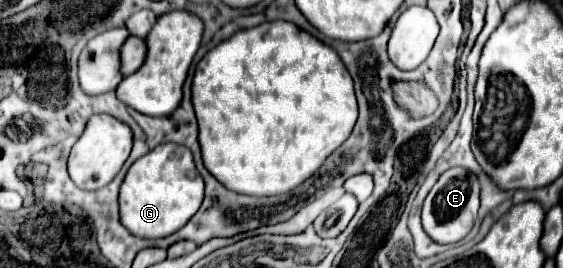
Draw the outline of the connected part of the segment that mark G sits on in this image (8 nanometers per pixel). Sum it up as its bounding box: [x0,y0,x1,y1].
[121,144,203,238]

